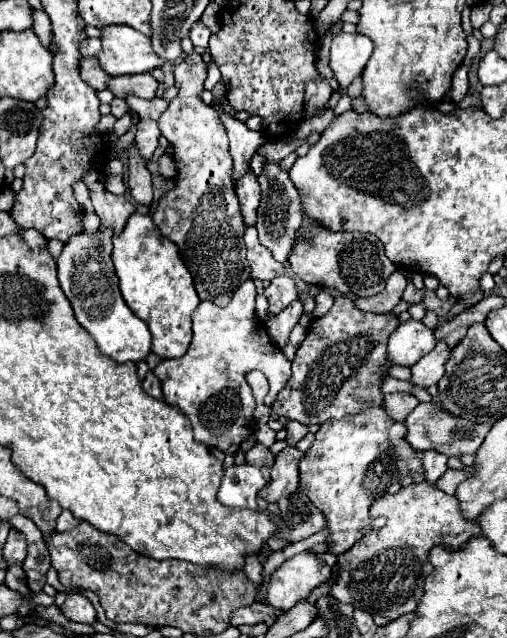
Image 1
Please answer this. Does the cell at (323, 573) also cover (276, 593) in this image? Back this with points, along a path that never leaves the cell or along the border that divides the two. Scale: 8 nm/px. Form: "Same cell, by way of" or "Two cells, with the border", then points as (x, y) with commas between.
Same cell, by way of (318, 577)

